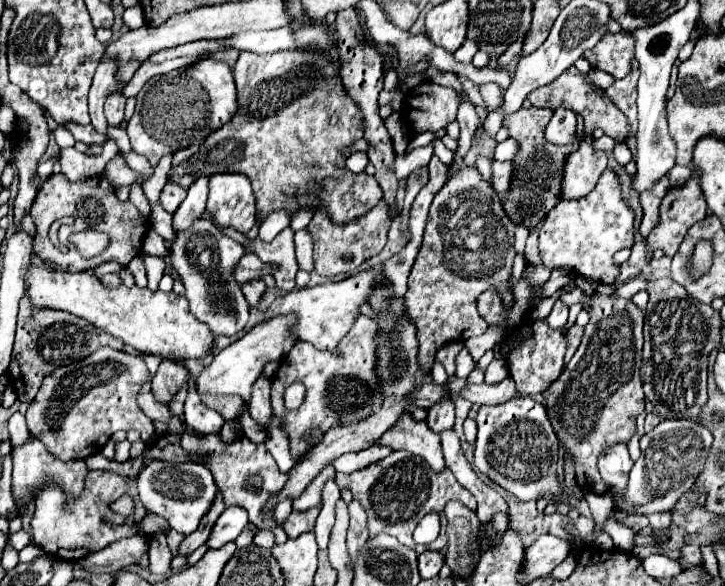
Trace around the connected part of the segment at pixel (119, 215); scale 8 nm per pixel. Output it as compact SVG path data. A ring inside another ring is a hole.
M63 173L51 175L39 189L35 203L31 207L31 217L35 221L37 227L37 235L35 235L35 245L33 251L47 263L57 265L59 269L65 269L69 273L77 273L77 271L87 271L93 269L99 263L105 261L117 261L119 265L127 265L135 255L141 253L141 241L143 235L147 233L147 219L139 215L139 211L135 209L135 205L131 201L117 201L113 187L109 185L109 181L105 181L103 175L97 175L93 179L81 181L81 183L73 183L69 181ZM65 215L73 215L75 221L79 221L79 231L99 231L109 235L109 245L95 257L85 259L77 247L71 247L69 253L61 253L51 241L49 241L49 227L55 219L61 219Z

